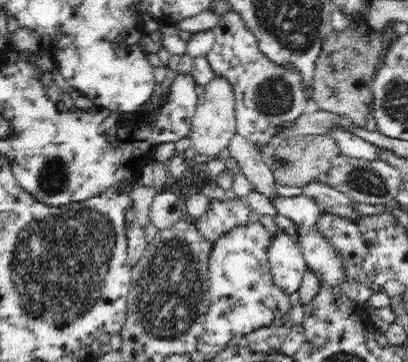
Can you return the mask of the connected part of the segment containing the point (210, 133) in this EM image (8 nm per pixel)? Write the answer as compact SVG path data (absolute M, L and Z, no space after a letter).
M213 76L210 82L200 88L198 103L193 115L189 134L191 147L199 156L217 156L219 152L228 148L230 138L236 133L234 115L234 92L231 85L220 76Z

